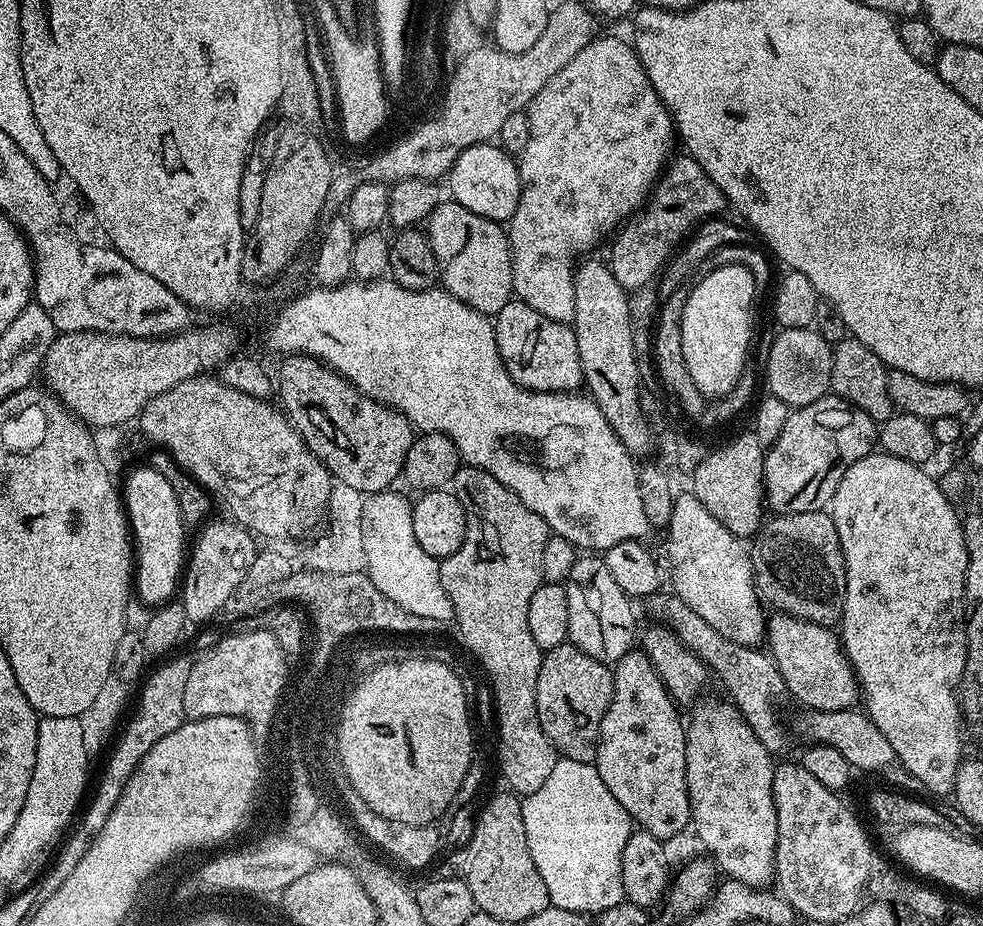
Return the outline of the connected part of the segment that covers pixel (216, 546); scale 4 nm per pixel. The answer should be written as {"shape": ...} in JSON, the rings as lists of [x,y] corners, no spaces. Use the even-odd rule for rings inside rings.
{"shape":[[[213,519],[199,529],[200,537],[193,548],[191,545],[190,555],[182,572],[182,587],[178,592],[178,600],[184,605],[193,625],[204,624],[225,611],[231,595],[246,578],[247,571],[253,566],[258,553],[258,540],[253,533],[231,519],[223,519]]]}

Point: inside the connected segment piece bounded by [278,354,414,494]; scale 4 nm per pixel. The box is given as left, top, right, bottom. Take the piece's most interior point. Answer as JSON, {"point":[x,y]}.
{"point":[363,443]}

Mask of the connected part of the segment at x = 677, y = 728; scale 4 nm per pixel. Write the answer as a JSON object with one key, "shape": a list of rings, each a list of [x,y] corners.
{"shape":[[[642,650],[627,652],[612,668],[612,701],[602,718],[600,738],[596,746],[595,766],[606,782],[606,790],[622,802],[622,810],[631,816],[643,831],[654,834],[661,842],[669,842],[692,823],[690,794],[686,780],[686,724],[680,720],[681,709],[662,682],[658,670]]]}

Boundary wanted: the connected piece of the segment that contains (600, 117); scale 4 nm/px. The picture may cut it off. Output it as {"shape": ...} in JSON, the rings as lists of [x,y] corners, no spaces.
{"shape":[[[604,34],[597,35],[596,39],[590,41],[574,59],[566,62],[566,66],[562,66],[562,70],[558,70],[558,74],[554,74],[554,78],[550,78],[550,82],[546,82],[546,86],[538,90],[538,94],[534,94],[532,103],[526,109],[526,115],[530,122],[530,142],[526,142],[523,152],[518,156],[520,197],[511,220],[506,224],[508,245],[512,247],[512,291],[515,299],[530,306],[530,310],[538,310],[538,314],[554,322],[571,324],[574,318],[574,278],[578,258],[588,254],[583,252],[590,251],[607,232],[615,233],[629,217],[641,211],[648,203],[648,197],[652,195],[652,189],[655,188],[657,180],[673,159],[672,147],[677,147],[678,144],[676,126],[668,113],[668,107],[662,102],[662,98],[658,98],[635,47],[629,41],[627,44],[616,36],[604,36]]]}

